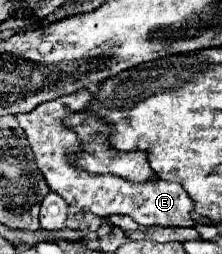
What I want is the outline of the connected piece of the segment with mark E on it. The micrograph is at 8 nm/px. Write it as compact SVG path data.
M79 90L69 96L61 96L49 102L39 104L35 110L27 114L17 114L19 126L25 130L29 144L33 148L37 166L41 168L49 188L53 192L59 192L69 206L93 212L95 216L109 216L109 214L127 214L141 226L195 226L193 210L195 202L189 198L185 188L177 182L165 182L159 178L133 184L125 178L117 178L111 174L89 174L83 168L77 168L69 162L69 156L81 154L81 142L77 134L63 124L63 118L85 112L89 104L93 102L95 92L93 90Z

